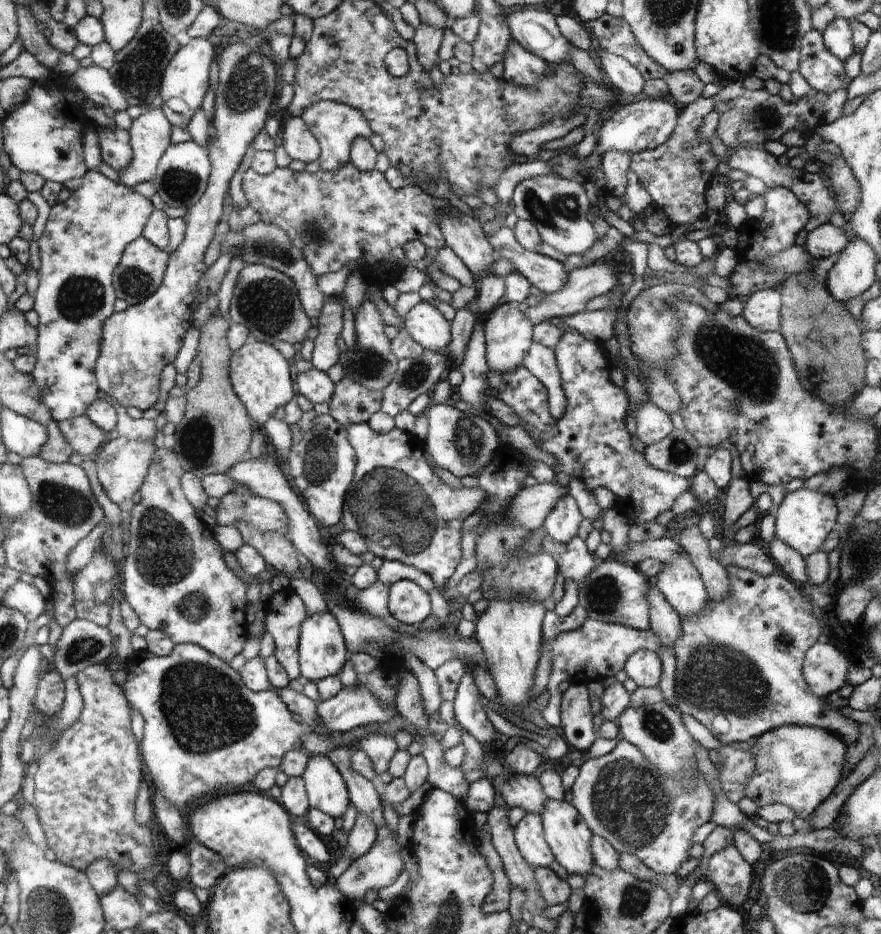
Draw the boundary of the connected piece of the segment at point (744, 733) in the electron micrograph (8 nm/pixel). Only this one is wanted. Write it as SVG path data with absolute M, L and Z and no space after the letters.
M730 564L730 566L726 566L725 568L731 579L731 594L726 596L724 600L708 600L706 602L706 610L700 616L690 616L690 618L681 620L682 636L674 642L674 648L672 649L678 658L678 682L676 683L676 702L674 706L681 713L690 714L698 722L704 724L714 738L722 744L750 742L752 739L758 739L760 735L764 735L768 731L774 731L775 728L783 727L784 725L804 725L824 729L826 732L835 733L847 747L856 744L860 738L860 724L844 715L843 708L833 707L828 702L827 697L816 696L803 676L803 662L807 656L807 652L811 646L816 644L818 636L822 634L820 626L818 626L818 620L812 616L810 604L806 602L806 598L790 584L790 579L786 580L782 574L776 574L776 571L770 574L770 576L762 576L759 573L752 572L751 569L742 568L738 564Z

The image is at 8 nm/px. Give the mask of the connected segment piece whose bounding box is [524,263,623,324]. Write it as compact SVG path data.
M612 263L590 264L574 269L568 273L568 284L554 294L547 294L544 300L540 301L538 306L534 306L528 312L524 312L524 316L528 316L533 324L550 320L551 318L562 318L562 316L570 316L576 312L586 310L586 304L596 298L596 296L605 295L619 286L618 274L621 270L616 270L616 265Z

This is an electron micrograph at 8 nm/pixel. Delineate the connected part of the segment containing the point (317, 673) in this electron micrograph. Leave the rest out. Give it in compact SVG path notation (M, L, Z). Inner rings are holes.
M322 610L322 612L316 612L304 619L299 640L299 666L302 670L301 678L305 682L309 680L316 682L326 679L327 676L339 675L346 666L349 655L342 626L332 612Z

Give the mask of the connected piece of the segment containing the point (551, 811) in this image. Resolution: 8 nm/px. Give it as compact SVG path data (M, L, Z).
M549 799L544 802L540 816L542 817L547 843L551 845L552 852L555 852L556 862L562 868L566 868L568 874L583 877L590 874L592 867L596 865L594 851L591 848L593 832L588 828L583 817L580 816L579 810L565 799Z

